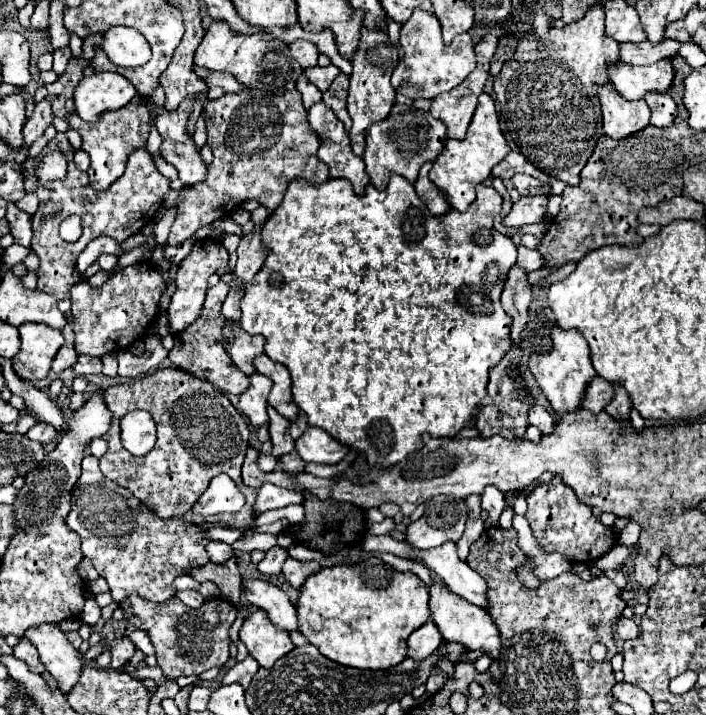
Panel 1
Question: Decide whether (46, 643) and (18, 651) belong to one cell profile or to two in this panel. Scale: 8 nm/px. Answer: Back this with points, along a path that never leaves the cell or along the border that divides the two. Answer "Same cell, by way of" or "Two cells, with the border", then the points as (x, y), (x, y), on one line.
Two cells, with the border (23, 637), (28, 638), (37, 647), (40, 660), (45, 665), (47, 672)

